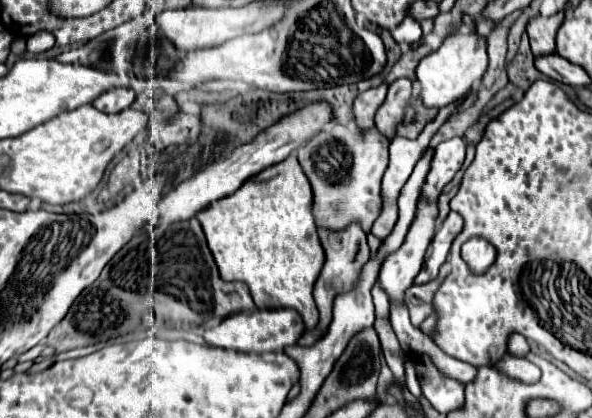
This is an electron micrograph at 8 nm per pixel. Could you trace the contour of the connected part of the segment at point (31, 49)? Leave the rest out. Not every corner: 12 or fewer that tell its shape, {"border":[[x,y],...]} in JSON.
{"border":[[35,33],[27,39],[31,55],[49,51],[55,41],[51,33]]}

